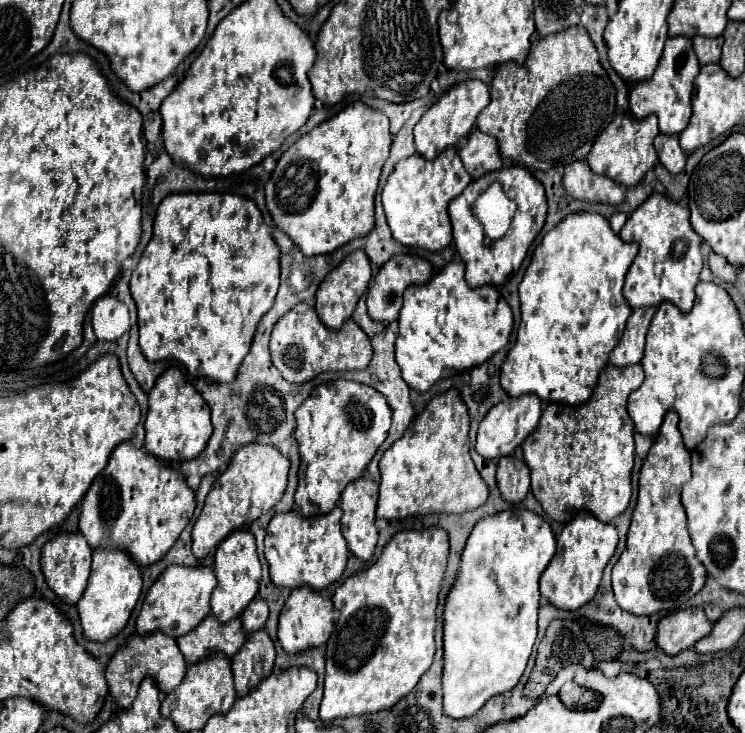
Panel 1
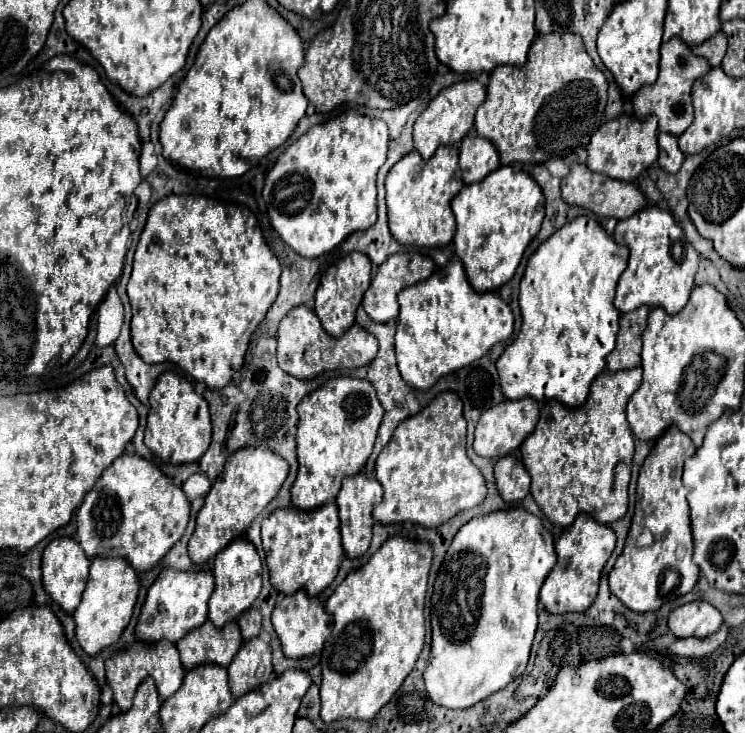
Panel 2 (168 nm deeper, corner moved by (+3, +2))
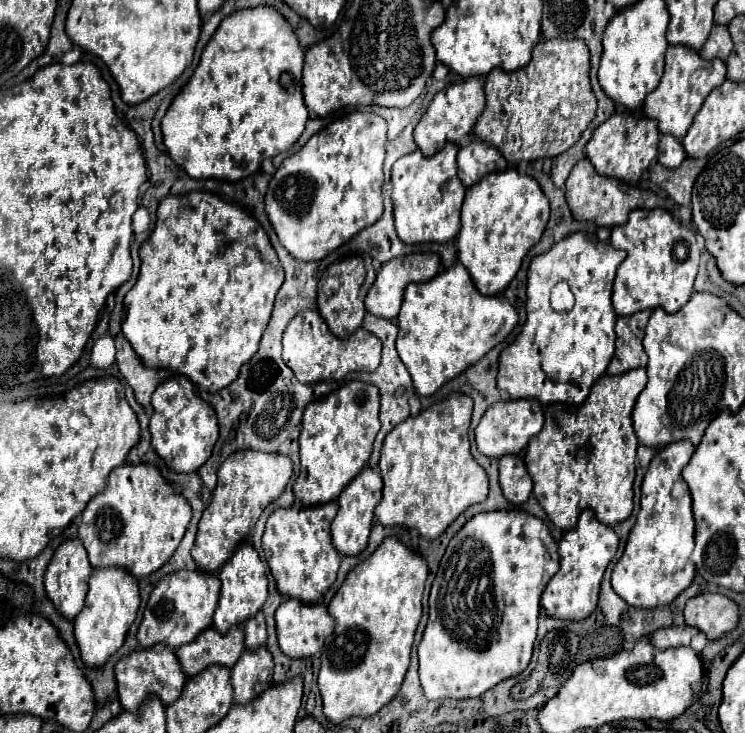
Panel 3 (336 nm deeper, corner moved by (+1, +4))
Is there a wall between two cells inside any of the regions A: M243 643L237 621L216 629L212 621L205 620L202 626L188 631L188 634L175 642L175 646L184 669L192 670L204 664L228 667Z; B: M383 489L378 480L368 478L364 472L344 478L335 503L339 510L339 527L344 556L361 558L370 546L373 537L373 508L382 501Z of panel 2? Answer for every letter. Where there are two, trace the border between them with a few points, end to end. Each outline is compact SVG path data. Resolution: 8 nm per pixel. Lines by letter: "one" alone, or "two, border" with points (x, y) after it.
A: one
B: one

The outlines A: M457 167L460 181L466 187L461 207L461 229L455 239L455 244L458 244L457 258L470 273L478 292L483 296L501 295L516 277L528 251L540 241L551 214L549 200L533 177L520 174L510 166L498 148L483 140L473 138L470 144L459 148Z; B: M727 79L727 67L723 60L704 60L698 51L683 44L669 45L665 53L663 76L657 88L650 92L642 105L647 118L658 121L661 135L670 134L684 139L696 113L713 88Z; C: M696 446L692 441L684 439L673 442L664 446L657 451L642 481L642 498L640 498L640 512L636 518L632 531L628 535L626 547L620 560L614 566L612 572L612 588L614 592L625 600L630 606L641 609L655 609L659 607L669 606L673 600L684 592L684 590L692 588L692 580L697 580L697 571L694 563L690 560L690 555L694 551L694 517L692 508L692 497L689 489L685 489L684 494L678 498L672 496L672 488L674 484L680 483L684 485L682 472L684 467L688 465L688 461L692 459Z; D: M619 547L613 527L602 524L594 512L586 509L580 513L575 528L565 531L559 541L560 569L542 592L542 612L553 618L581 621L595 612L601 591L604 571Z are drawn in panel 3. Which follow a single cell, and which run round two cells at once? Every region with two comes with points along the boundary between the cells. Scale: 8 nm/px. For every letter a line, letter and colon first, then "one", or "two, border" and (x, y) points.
A: two, border (511, 167), (487, 173), (466, 187)
B: one
C: one
D: one

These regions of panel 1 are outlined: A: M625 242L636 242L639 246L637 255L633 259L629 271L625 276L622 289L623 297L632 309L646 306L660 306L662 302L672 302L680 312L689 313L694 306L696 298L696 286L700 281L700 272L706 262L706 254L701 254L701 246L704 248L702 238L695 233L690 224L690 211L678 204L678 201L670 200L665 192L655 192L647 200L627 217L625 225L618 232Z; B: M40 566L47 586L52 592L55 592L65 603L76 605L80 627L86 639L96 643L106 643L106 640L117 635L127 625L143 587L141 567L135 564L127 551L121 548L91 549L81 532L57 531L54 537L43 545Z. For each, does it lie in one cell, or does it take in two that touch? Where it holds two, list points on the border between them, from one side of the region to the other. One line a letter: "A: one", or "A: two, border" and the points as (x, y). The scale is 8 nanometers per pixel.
A: one
B: two, border (92, 549), (87, 583), (76, 604)

